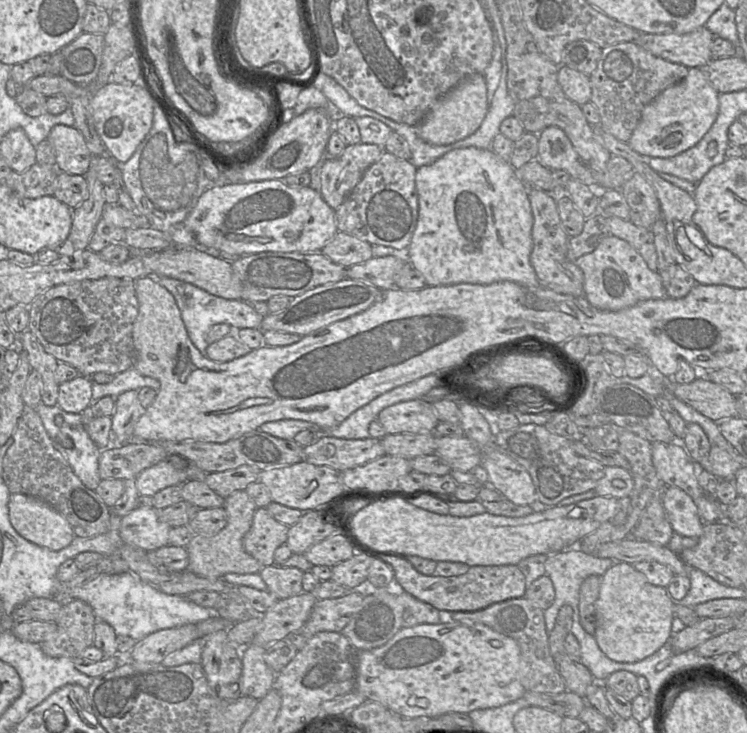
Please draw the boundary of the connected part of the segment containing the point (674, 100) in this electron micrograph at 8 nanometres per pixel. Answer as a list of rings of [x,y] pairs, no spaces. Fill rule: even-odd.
[[[691,67],[682,80],[667,87],[644,107],[627,143],[646,158],[676,156],[700,141],[715,122],[718,111],[719,92],[703,69]]]

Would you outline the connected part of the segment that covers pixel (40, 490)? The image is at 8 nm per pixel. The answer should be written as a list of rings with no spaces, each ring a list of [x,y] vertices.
[[[25,406],[11,437],[13,443],[2,463],[2,478],[11,494],[24,494],[44,501],[68,521],[75,536],[91,538],[109,531],[110,508],[94,490],[82,483],[65,457],[54,448],[34,408]]]

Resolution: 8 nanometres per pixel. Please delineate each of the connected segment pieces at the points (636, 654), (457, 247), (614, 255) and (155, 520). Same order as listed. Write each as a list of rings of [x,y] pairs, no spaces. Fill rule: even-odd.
[[[618,562],[602,576],[596,601],[595,639],[602,652],[621,663],[639,662],[658,651],[672,636],[674,601],[666,588],[650,584],[627,562]]]
[[[466,147],[453,149],[445,153],[434,163],[417,168],[415,182],[418,193],[418,221],[411,243],[405,252],[407,260],[423,274],[427,286],[458,283],[491,284],[500,281],[513,281],[524,286],[540,285],[535,270],[530,263],[530,254],[533,248],[533,214],[528,197],[529,187],[519,178],[517,170],[512,167],[508,160],[498,156],[491,148]]]
[[[612,234],[605,237],[593,252],[582,255],[574,263],[584,274],[584,297],[597,309],[619,311],[641,301],[667,296],[660,274],[648,267],[633,246]]]
[[[135,508],[121,518],[120,537],[124,544],[142,549],[146,552],[157,550],[169,545],[171,526],[162,521],[159,512],[154,508]]]

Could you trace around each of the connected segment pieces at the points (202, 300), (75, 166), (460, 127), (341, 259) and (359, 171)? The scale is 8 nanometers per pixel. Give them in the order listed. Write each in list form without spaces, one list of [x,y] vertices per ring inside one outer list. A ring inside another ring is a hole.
[[[155,277],[175,298],[188,336],[198,350],[205,354],[208,347],[206,335],[209,329],[217,323],[229,324],[234,330],[243,328],[260,328],[264,316],[260,315],[252,304],[241,299],[225,299],[212,295],[205,290],[170,277]]]
[[[57,124],[47,138],[54,148],[57,171],[73,175],[84,175],[87,172],[92,154],[75,126]]]
[[[473,73],[439,98],[423,120],[414,127],[423,141],[432,145],[448,145],[473,134],[481,125],[487,111],[487,88],[484,75]]]
[[[338,231],[321,252],[345,268],[373,258],[372,245],[348,233]]]
[[[358,143],[347,145],[340,156],[327,157],[321,169],[320,194],[326,203],[336,210],[360,181],[363,173],[377,162],[384,153],[384,147],[376,144]]]

